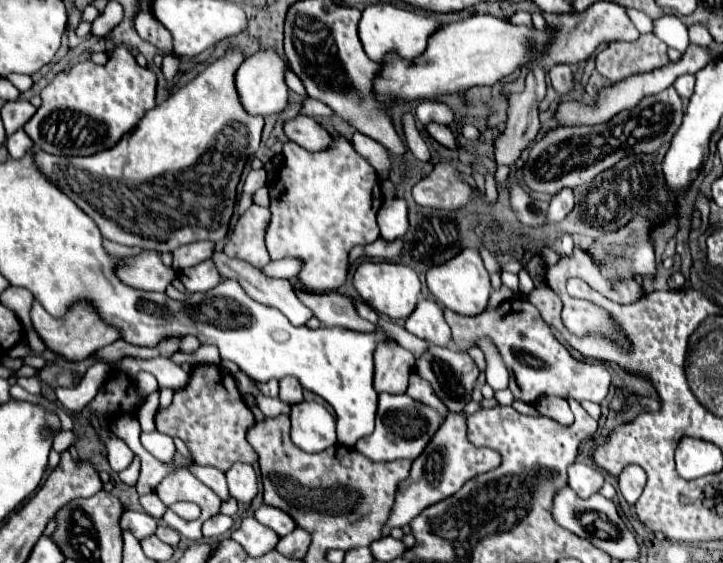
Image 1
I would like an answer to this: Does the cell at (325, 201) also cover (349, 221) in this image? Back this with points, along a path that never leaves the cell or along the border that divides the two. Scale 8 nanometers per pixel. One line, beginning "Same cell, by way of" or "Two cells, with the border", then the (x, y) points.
Same cell, by way of (339, 211)

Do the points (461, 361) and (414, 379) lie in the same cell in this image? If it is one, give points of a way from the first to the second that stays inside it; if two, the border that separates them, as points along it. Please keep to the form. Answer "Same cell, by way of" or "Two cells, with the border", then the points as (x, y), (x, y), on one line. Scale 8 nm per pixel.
Two cells, with the border (414, 369), (430, 383), (434, 393), (437, 393), (437, 396), (449, 409), (449, 413)

